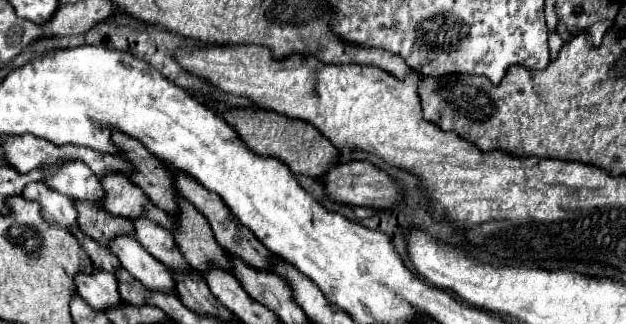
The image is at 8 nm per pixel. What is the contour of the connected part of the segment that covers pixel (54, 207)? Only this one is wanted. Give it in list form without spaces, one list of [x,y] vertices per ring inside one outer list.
[[[30,182],[24,188],[22,196],[26,200],[36,200],[42,208],[42,214],[46,214],[46,218],[50,218],[50,222],[54,222],[56,226],[62,226],[66,230],[78,228],[78,212],[74,208],[74,202],[52,190],[48,184]]]

